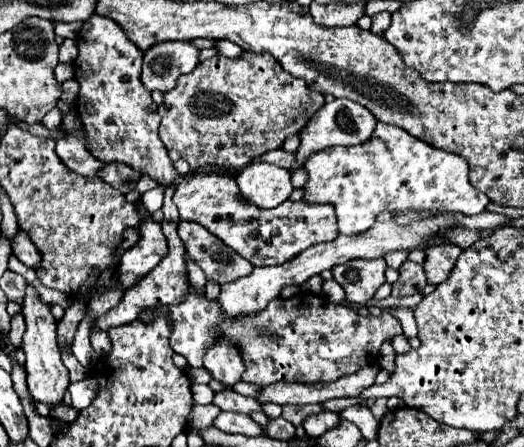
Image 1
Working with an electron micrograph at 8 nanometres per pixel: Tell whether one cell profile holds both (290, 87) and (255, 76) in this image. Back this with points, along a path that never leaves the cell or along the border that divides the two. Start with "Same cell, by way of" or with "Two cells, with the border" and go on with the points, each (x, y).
Same cell, by way of (288, 90), (273, 94)

